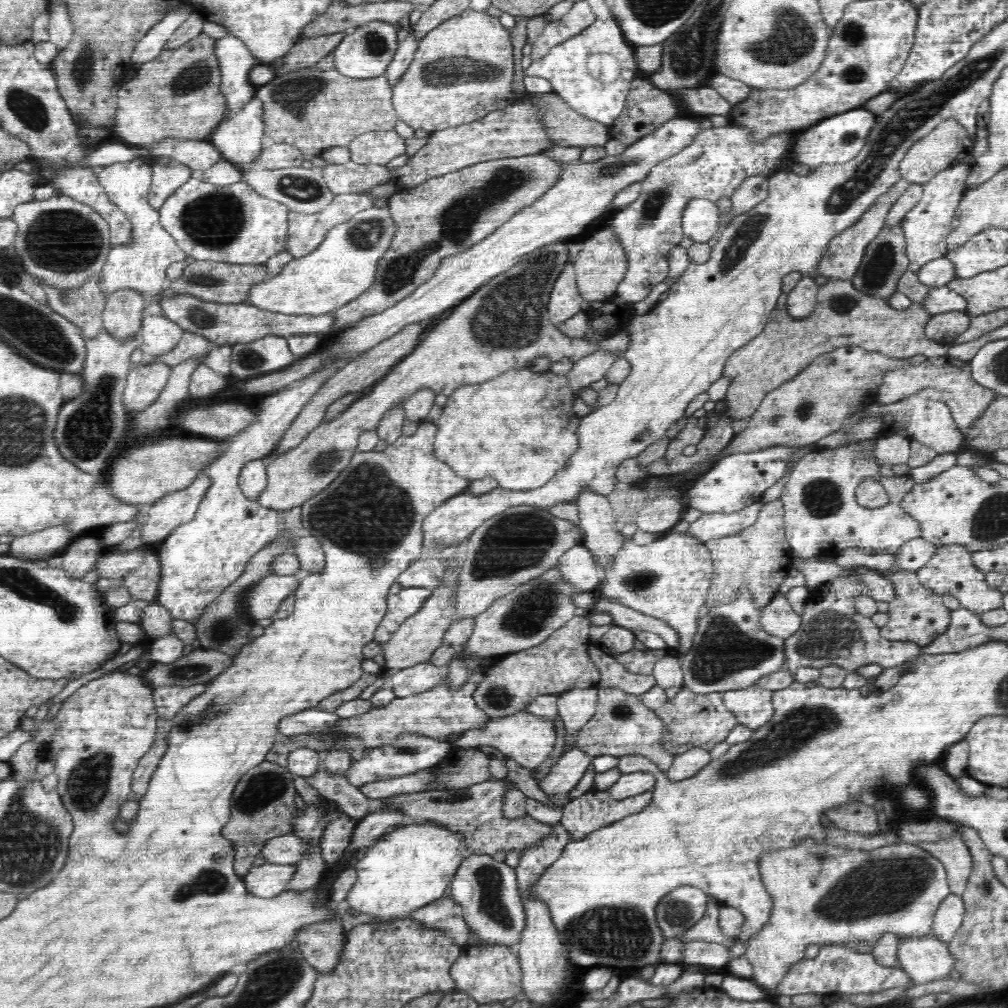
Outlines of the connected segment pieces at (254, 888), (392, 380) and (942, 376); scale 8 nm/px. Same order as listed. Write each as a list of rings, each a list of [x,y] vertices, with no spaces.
[[[266,862],[252,867],[242,879],[249,894],[260,898],[274,898],[287,890],[294,872],[294,865]]]
[[[566,244],[547,246],[521,256],[518,264],[480,286],[474,294],[435,321],[408,356],[375,382],[369,394],[357,398],[335,420],[322,422],[296,449],[278,458],[267,457],[267,486],[255,499],[258,504],[275,511],[290,510],[328,488],[358,452],[359,437],[378,429],[389,410],[405,403],[406,398],[420,388],[429,388],[436,395],[448,397],[464,384],[480,384],[508,370],[529,368],[536,358],[546,357],[551,364],[562,358],[576,363],[600,350],[611,352],[616,359],[622,357],[630,346],[628,333],[601,341],[570,338],[549,319],[550,292],[570,260]]]
[[[950,355],[927,358],[916,366],[904,366],[884,374],[878,390],[877,403],[891,404],[902,400],[923,388],[935,388],[942,393],[944,403],[949,407],[956,427],[962,432],[970,431],[983,413],[994,403],[997,392],[978,384],[971,377],[968,360],[960,360]]]

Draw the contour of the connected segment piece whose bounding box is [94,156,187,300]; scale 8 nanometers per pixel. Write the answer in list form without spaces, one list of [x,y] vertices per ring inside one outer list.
[[[140,156],[132,162],[115,162],[108,166],[95,166],[94,173],[104,187],[108,198],[121,212],[124,212],[132,224],[132,242],[126,246],[112,247],[99,272],[99,283],[103,295],[107,297],[112,292],[129,288],[151,300],[167,286],[168,267],[187,257],[172,235],[168,234],[160,224],[159,212],[149,204],[152,178],[151,158]]]

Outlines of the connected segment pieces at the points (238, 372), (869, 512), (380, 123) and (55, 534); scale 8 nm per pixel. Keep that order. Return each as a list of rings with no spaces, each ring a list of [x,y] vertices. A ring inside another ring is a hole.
[[[268,335],[247,343],[231,345],[231,374],[238,378],[254,378],[281,371],[299,358],[289,349],[286,337]]]
[[[876,439],[850,444],[846,449],[821,448],[804,455],[790,473],[782,491],[785,536],[794,556],[811,558],[821,551],[834,554],[845,549],[860,549],[896,555],[910,540],[921,538],[921,526],[903,511],[901,500],[914,486],[909,476],[883,478],[873,459]],[[867,479],[880,481],[888,493],[888,504],[866,508],[856,500],[856,489]]]
[[[304,68],[277,74],[268,84],[256,87],[255,97],[262,101],[262,118],[270,138],[278,144],[286,143],[298,147],[304,153],[305,160],[311,160],[313,156],[320,155],[324,148],[348,147],[359,134],[394,129],[399,118],[392,104],[392,85],[388,84],[388,78],[385,73],[372,79],[352,79],[335,69]]]
[[[58,525],[33,532],[33,534],[15,537],[10,542],[7,554],[26,560],[44,559],[54,556],[60,548],[69,546],[76,538],[66,525]]]

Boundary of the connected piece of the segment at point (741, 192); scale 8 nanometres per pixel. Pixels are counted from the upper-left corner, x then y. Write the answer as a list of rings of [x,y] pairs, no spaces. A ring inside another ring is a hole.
[[[760,174],[748,176],[736,190],[732,192],[730,199],[732,209],[728,215],[720,213],[720,226],[726,228],[734,215],[748,212],[756,208],[760,202],[764,202],[768,196],[769,179]]]

